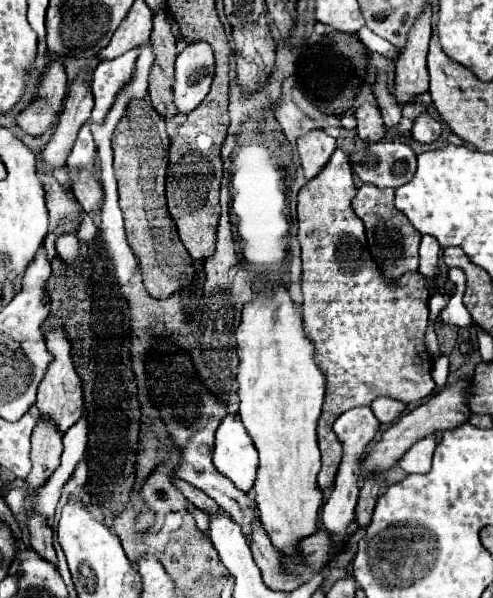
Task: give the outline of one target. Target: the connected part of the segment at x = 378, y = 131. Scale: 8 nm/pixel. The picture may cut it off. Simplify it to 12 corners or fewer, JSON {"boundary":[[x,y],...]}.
{"boundary":[[375,105],[355,111],[357,135],[363,141],[381,141],[385,125]]}

